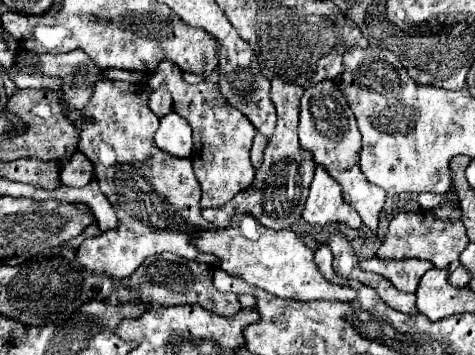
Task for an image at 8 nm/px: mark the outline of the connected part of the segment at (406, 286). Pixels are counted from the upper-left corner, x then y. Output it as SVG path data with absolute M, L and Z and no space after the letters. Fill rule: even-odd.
M362 260L360 268L376 272L390 280L400 292L416 292L418 282L426 270L432 268L430 262L424 260Z

